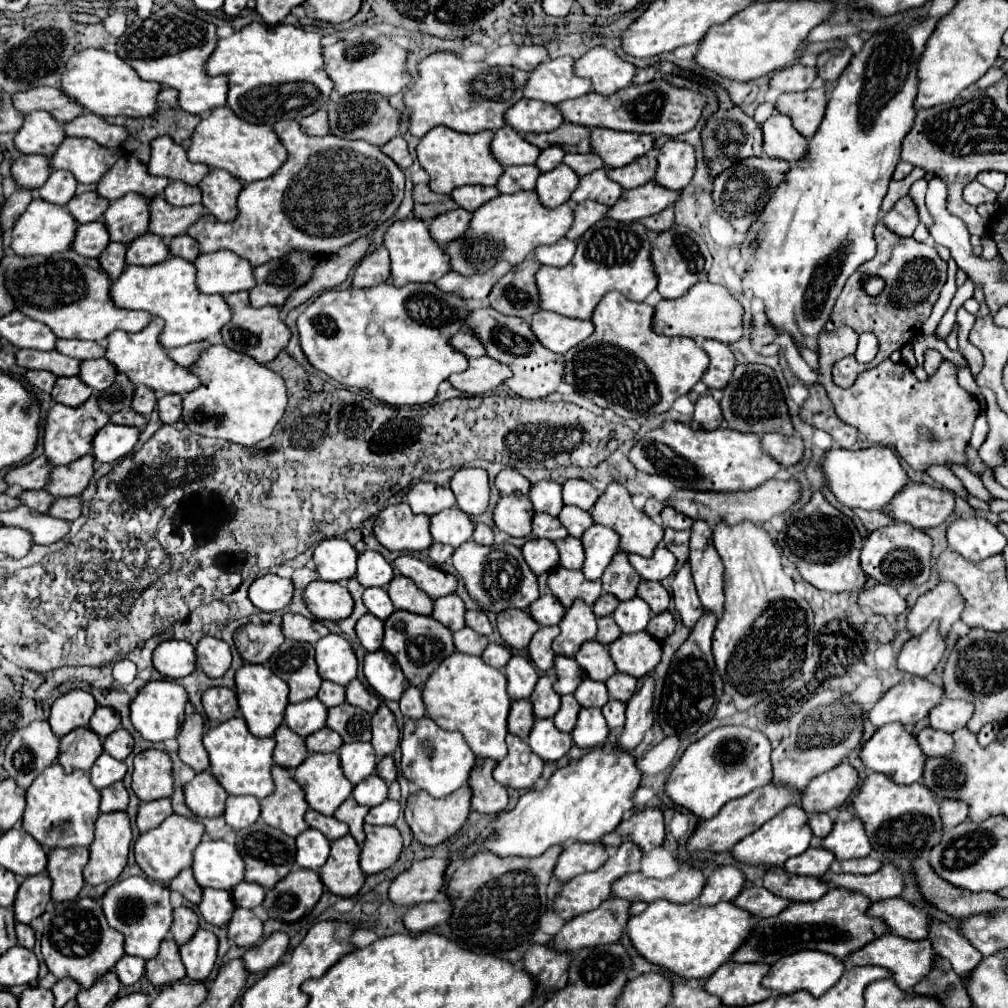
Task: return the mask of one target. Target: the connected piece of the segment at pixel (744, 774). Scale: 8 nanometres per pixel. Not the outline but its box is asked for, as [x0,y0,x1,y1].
[665,726,771,820]

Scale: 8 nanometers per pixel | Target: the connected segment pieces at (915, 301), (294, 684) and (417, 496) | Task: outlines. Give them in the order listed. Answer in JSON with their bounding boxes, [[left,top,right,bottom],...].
[[827,224,947,388],[269,640,321,702],[405,482,455,516]]

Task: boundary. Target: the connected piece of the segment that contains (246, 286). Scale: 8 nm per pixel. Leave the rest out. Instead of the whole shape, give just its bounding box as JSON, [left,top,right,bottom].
[195,250,255,294]

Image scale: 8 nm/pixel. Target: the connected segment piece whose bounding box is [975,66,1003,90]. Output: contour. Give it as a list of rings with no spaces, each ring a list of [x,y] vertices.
[[[993,66],[993,68],[991,68],[991,70],[989,70],[989,72],[987,72],[987,74],[985,74],[977,84],[975,84],[975,86],[977,86],[979,90],[983,90],[983,88],[987,88],[987,86],[991,86],[991,84],[999,82],[1001,78],[1003,78],[1003,72],[1001,72],[999,68],[995,68],[995,66]]]

